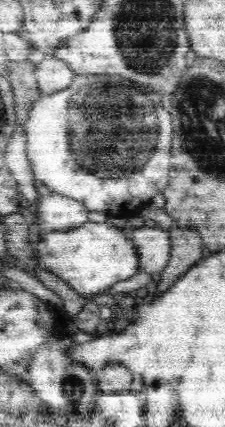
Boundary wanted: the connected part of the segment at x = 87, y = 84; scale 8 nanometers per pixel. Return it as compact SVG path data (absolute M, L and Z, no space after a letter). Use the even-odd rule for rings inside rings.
M120 73L74 75L72 84L69 84L66 88L42 95L42 98L36 100L29 112L23 135L26 143L26 156L33 170L34 178L41 180L50 191L56 191L82 201L89 211L103 211L107 217L115 216L116 218L126 219L138 215L142 209L149 206L150 200L155 194L163 192L170 180L172 118L170 118L171 114L166 108L168 108L166 100L162 99L158 92L152 90L152 87L120 75Z

